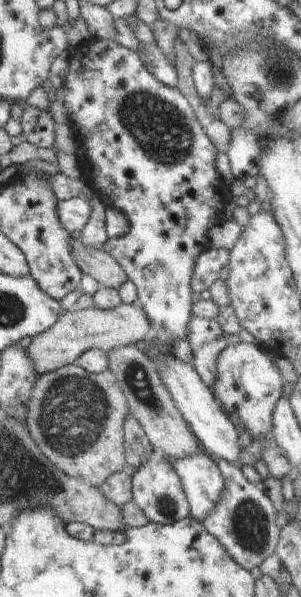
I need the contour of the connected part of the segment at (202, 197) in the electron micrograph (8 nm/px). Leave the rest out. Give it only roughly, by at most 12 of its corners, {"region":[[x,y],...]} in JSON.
{"region":[[89,37],[64,104],[101,249],[155,347],[189,335],[195,259],[232,198],[177,87]]}

